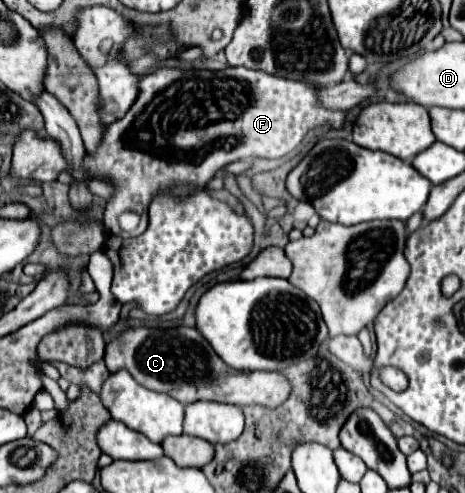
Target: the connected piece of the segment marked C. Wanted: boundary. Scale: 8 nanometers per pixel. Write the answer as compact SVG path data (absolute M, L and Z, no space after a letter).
M190 327L130 329L106 345L104 361L110 373L126 369L146 389L170 395L182 405L196 401L216 401L238 407L260 405L266 409L276 409L292 393L292 383L278 371L236 371L228 367L212 349L212 345L204 341L204 335Z

